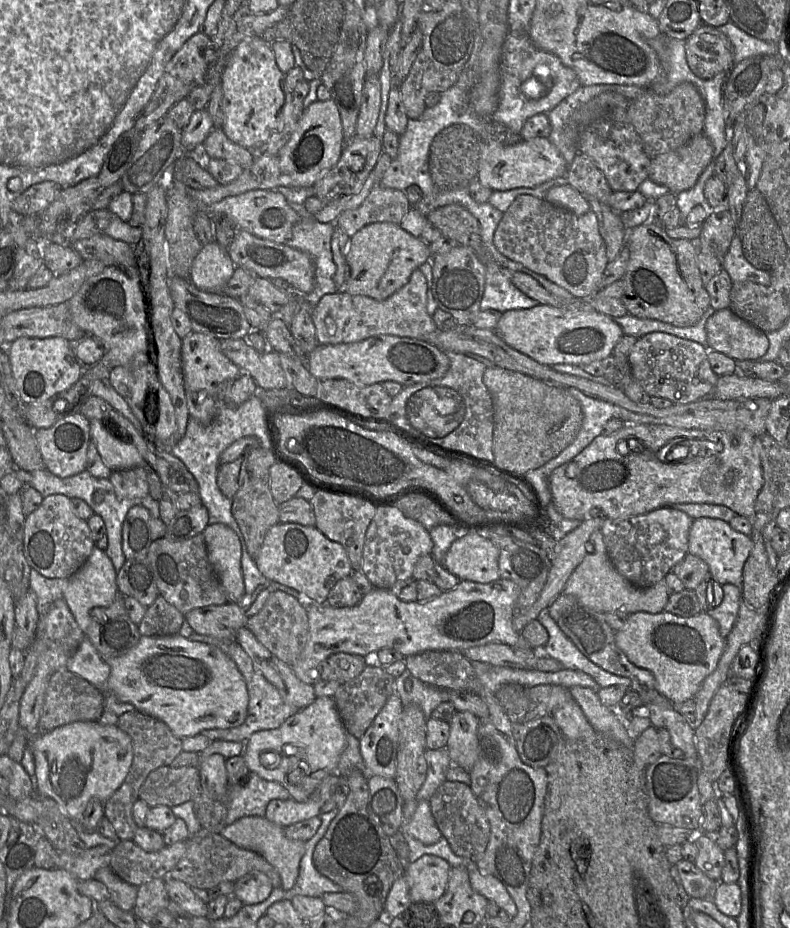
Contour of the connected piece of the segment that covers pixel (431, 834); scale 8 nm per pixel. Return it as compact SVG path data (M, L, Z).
M429 800L417 802L415 812L411 820L406 824L406 832L426 845L435 844L442 838L442 834L432 815Z

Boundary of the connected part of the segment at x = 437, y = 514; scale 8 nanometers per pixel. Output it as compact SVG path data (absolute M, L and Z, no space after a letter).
M422 495L405 496L397 502L396 507L406 517L423 525L429 532L439 525L457 526L436 502Z

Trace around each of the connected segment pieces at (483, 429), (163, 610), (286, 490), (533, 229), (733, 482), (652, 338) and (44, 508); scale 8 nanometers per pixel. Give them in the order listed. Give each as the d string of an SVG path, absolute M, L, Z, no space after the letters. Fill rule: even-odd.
M445 353L450 360L447 373L435 380L404 387L397 396L393 397L386 418L418 441L494 461L493 401L483 382L483 374L487 367L467 355Z
M158 596L147 607L138 629L141 636L171 636L180 632L184 622L184 614L162 596Z
M276 462L270 468L271 492L278 505L295 497L303 484L303 475L285 462Z
M531 195L518 196L504 212L495 231L494 244L503 256L544 276L579 299L590 299L599 290L599 282L609 263L592 210L576 215Z
M642 423L624 424L624 426L620 428L620 430L612 433L609 436L599 435L572 460L559 466L552 472L552 474L549 477L549 487L552 495L552 504L557 510L557 512L565 519L579 520L579 521L585 521L589 518L593 518L596 516L597 512L601 512L602 517L605 519L615 520L615 519L624 519L646 514L660 507L673 506L684 503L708 503L708 504L724 505L733 510L736 514L752 520L756 514L754 504L757 495L763 486L763 472L761 467L761 461L757 453L757 449L754 445L755 438L756 436L749 430L723 431L723 430L686 429L686 428L672 427L668 425L642 424ZM685 442L689 443L698 442L702 444L702 447L700 447L697 450L698 452L697 455L696 453L691 453L691 455L689 455L687 459L680 462L673 462L668 455L669 449L671 448L672 445L676 446L678 444L681 444L681 446L678 446L675 449L675 451L680 450L682 453L687 452L688 454L690 449L686 448Z
M652 332L638 338L627 359L631 376L649 396L669 399L674 404L687 404L708 397L717 383L718 375L712 370L707 354L709 349L701 344L665 332Z
M65 495L44 497L40 506L25 517L24 557L33 570L47 578L70 578L86 562L94 545L87 521L74 513L71 499Z

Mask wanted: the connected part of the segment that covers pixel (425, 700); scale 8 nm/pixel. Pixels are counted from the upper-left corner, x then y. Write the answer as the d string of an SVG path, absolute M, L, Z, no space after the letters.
M408 669L395 678L395 692L400 696L403 707L417 705L427 720L431 718L432 712L439 704L450 700L448 690L415 678Z

